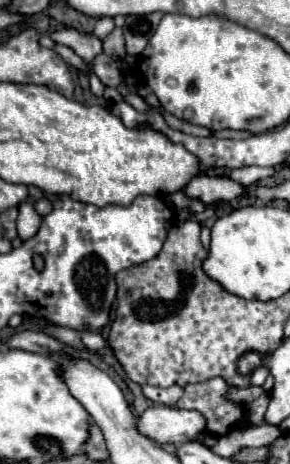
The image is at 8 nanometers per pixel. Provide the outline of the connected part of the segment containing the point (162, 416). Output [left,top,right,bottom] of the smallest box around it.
[137,405,207,445]

